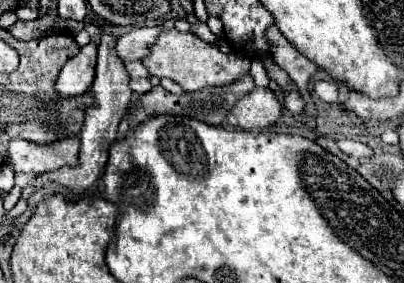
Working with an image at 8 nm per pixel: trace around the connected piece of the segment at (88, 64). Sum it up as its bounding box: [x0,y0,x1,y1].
[55,43,97,97]

